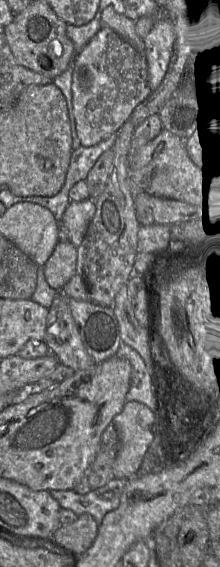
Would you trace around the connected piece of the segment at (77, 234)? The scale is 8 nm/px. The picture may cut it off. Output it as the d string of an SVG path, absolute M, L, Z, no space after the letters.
M95 198L78 202L71 201L68 205L62 222L69 229L70 241L76 247L80 246L84 240L95 213Z

